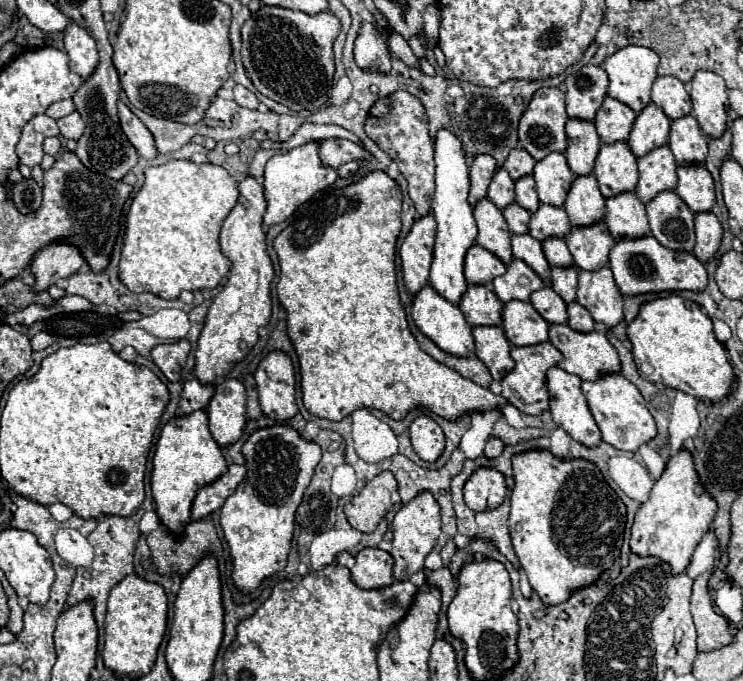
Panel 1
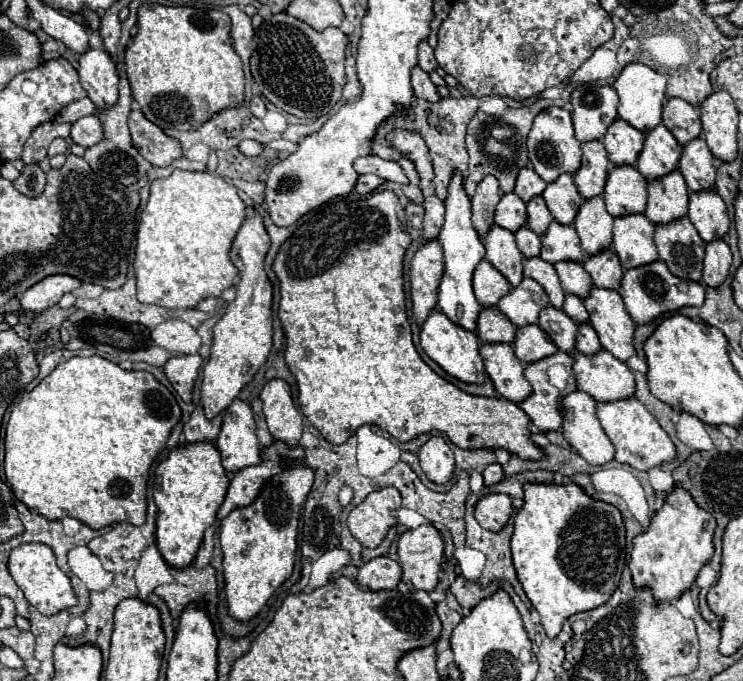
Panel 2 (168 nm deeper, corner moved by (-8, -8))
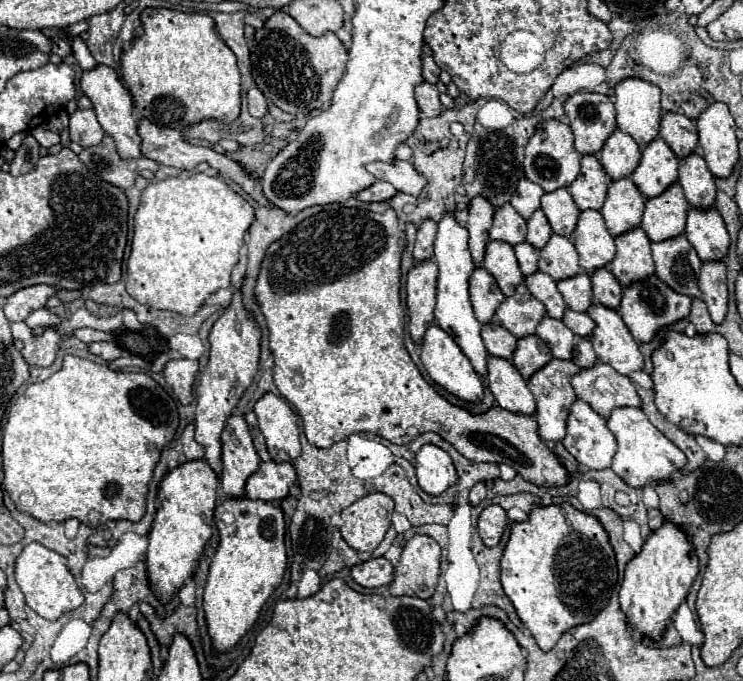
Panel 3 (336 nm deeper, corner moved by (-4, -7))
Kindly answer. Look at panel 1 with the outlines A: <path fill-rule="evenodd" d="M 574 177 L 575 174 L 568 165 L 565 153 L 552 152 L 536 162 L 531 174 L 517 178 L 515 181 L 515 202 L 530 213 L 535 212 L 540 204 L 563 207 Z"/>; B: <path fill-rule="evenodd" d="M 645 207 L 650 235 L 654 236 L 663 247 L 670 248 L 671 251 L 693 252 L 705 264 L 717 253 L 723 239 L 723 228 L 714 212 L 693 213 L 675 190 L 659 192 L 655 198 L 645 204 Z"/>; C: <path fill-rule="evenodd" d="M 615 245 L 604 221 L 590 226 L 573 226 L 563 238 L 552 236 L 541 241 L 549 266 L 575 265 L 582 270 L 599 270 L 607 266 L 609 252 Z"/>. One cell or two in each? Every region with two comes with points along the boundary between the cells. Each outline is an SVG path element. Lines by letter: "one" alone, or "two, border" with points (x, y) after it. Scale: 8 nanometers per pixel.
A: two, border (531, 174), (535, 181), (537, 198), (541, 203)
B: two, border (695, 213), (693, 215), (693, 251)
C: two, border (563, 238), (569, 251), (574, 263)

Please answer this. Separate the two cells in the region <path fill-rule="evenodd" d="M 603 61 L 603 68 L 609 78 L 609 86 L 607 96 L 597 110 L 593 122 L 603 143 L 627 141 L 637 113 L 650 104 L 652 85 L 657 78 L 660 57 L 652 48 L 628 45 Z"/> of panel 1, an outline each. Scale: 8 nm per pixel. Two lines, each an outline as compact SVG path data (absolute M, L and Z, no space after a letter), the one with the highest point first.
M628 45L620 48L603 60L603 68L608 74L609 86L607 96L630 106L636 113L640 113L651 101L652 85L657 78L660 57L656 51L646 46Z
M606 96L593 122L603 143L627 141L636 116L637 113L630 106Z

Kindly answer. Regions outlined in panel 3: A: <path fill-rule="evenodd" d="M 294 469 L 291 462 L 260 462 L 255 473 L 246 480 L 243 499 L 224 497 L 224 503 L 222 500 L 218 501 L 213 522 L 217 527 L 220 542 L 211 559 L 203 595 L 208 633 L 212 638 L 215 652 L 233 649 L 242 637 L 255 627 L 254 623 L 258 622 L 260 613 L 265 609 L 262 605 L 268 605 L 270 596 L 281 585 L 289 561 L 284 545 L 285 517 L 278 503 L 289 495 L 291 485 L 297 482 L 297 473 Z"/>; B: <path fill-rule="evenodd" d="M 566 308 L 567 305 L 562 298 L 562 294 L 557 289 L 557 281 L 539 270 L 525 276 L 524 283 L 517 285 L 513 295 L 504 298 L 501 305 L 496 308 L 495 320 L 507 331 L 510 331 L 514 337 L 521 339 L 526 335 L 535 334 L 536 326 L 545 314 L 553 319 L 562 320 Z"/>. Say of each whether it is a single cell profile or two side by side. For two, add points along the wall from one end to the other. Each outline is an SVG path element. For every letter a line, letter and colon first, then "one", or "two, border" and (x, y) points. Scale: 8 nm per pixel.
A: two, border (243, 499), (261, 499), (277, 503)
B: two, border (524, 282), (528, 290), (545, 307), (547, 313)

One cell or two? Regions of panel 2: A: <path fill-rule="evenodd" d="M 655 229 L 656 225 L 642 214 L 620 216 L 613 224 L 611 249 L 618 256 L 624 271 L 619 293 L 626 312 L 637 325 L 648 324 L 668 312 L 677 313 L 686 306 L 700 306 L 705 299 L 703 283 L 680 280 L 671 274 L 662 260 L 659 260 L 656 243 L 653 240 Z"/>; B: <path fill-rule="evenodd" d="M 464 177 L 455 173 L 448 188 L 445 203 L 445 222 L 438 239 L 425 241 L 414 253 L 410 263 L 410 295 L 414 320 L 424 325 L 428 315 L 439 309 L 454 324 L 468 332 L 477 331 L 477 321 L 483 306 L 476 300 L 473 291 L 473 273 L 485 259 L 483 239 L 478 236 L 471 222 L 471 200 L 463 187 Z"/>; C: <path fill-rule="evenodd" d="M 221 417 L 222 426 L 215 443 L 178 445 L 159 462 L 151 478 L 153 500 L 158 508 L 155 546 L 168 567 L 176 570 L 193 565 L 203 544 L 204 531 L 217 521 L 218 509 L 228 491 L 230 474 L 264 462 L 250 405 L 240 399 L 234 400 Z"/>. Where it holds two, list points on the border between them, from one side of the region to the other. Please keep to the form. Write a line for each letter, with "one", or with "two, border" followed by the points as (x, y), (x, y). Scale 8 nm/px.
A: two, border (658, 259), (641, 265), (624, 271)
B: two, border (437, 239), (436, 241), (442, 250), (444, 265), (437, 290), (437, 308)
C: two, border (215, 443), (221, 465), (229, 474)

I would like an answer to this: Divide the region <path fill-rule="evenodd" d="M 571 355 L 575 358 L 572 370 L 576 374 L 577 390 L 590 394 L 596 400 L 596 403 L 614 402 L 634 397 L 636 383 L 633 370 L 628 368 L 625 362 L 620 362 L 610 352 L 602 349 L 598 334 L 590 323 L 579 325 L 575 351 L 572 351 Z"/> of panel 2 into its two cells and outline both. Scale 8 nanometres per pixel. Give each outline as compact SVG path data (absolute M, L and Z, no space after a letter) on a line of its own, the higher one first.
M590 323L580 324L575 343L575 352L584 354L584 356L594 356L600 349L602 349L602 345L592 325Z
M604 349L594 356L575 351L571 355L575 358L572 370L576 374L577 390L590 394L596 403L634 397L635 377L625 362L620 362Z

